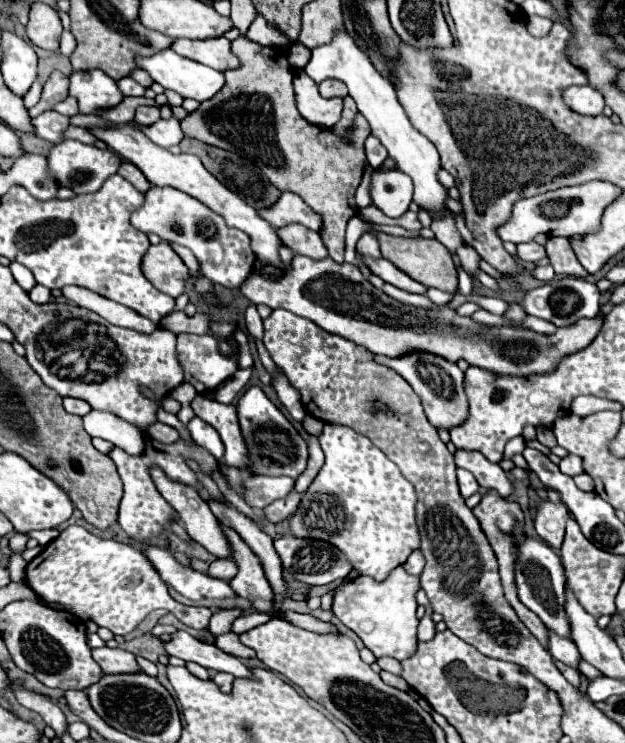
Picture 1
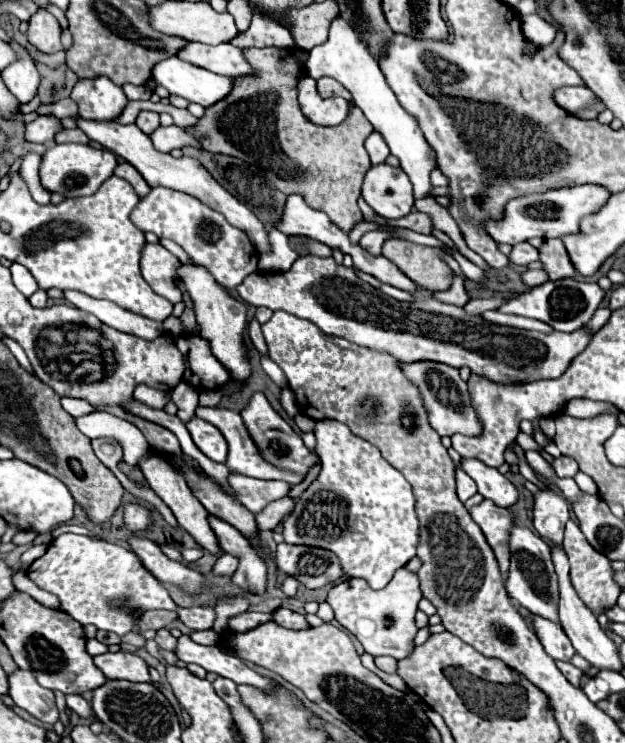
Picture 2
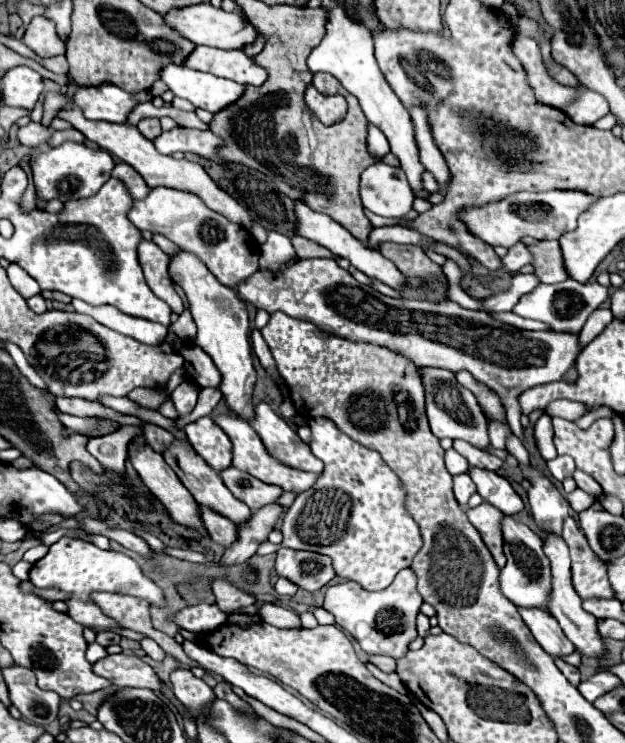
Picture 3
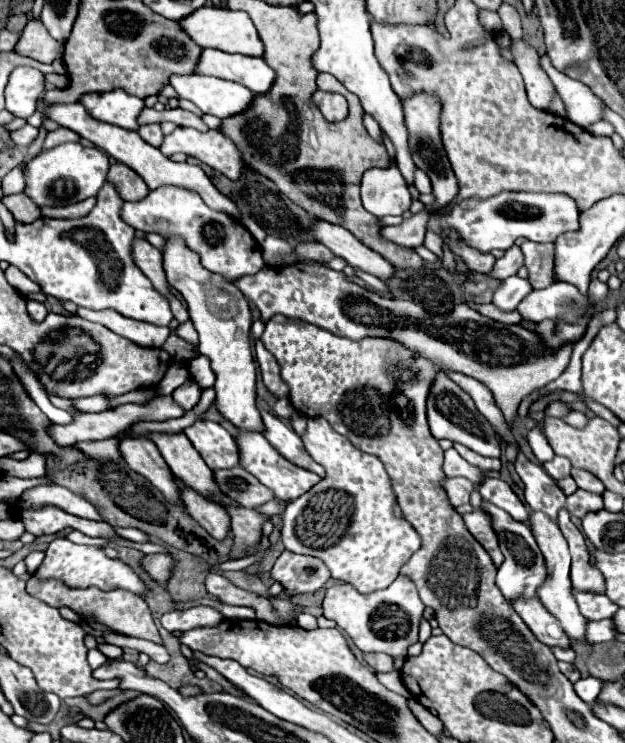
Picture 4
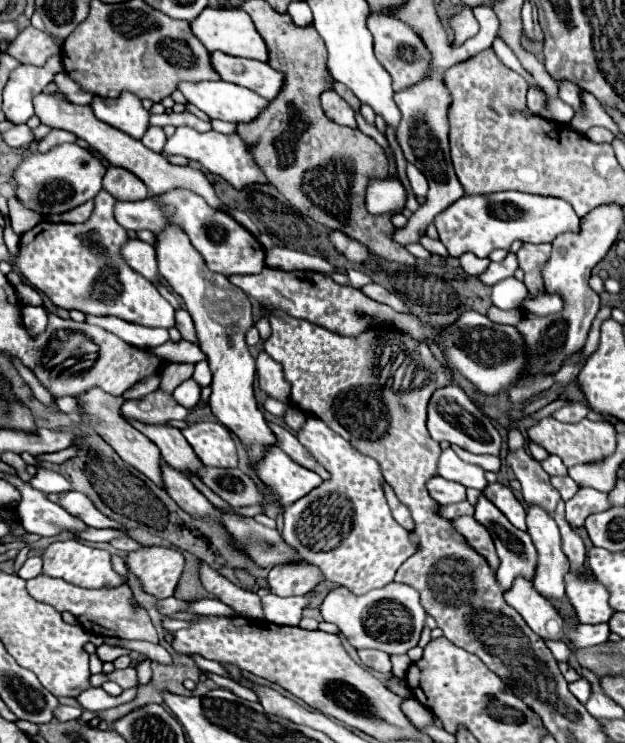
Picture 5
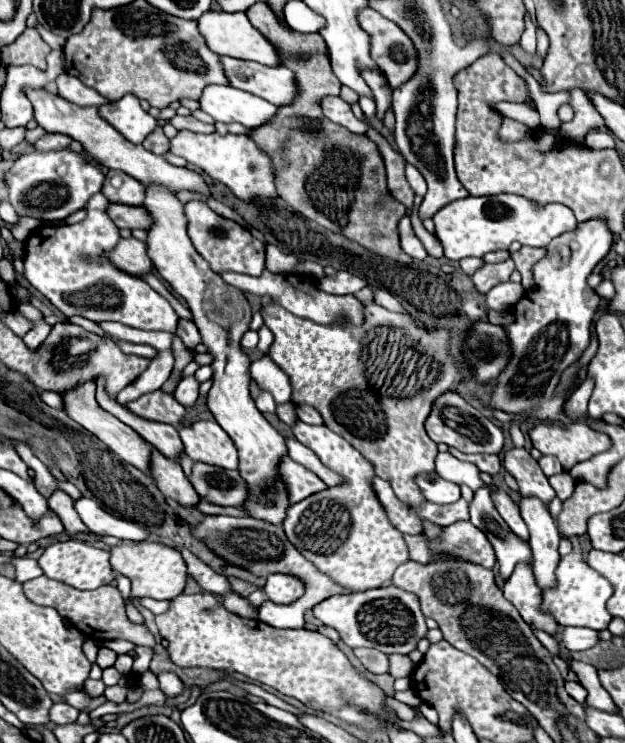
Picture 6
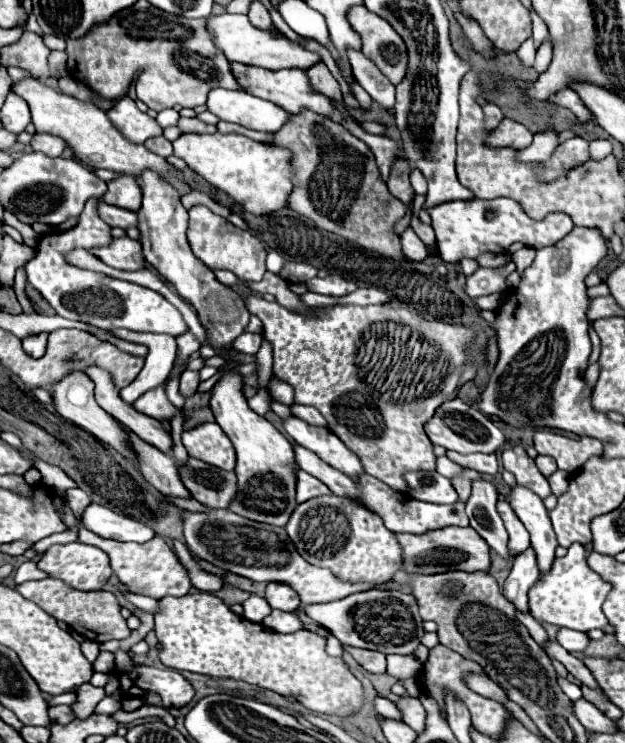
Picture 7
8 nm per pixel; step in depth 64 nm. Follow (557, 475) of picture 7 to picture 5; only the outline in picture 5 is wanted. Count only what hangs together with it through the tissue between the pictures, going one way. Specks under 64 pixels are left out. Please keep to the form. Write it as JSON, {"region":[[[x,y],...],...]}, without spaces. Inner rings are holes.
{"region":[[[564,476],[564,478],[552,478],[552,484],[554,484],[554,488],[562,494],[564,500],[570,498],[570,492],[576,492],[576,482],[574,482],[570,476]]]}

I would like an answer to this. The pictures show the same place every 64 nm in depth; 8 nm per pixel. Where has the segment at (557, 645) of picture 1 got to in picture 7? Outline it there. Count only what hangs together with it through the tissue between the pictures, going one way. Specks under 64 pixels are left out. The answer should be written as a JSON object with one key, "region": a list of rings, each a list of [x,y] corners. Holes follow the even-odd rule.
{"region":[[[528,548],[514,560],[512,572],[508,574],[504,582],[504,596],[516,606],[518,612],[528,614],[528,592],[532,590],[532,584],[536,584],[540,572],[536,566],[534,550]]]}

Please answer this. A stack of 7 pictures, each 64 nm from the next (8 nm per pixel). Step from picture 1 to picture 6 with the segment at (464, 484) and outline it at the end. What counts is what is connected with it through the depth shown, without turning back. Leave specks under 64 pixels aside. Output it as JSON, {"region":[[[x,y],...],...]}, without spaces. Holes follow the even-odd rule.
{"region":[[[426,474],[426,476],[418,476],[416,478],[418,486],[422,488],[424,496],[428,502],[434,504],[452,504],[456,500],[460,500],[460,486],[454,482],[448,482],[444,478],[440,478],[438,474]]]}

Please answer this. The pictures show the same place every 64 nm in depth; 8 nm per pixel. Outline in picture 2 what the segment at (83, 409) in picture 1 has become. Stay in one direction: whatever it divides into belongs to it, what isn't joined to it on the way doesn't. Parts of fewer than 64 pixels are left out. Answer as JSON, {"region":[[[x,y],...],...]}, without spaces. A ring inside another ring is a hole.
{"region":[[[62,398],[62,408],[64,408],[68,414],[76,416],[76,418],[82,416],[82,414],[94,412],[94,408],[92,408],[88,402],[84,402],[84,400],[78,398]]]}

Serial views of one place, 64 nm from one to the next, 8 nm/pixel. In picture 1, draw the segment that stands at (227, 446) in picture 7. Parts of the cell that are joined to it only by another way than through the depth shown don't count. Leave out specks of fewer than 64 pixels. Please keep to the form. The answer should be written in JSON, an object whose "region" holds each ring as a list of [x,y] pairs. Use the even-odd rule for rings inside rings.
{"region":[[[194,416],[194,418],[188,422],[188,426],[186,426],[186,428],[188,428],[188,432],[190,432],[192,440],[194,440],[196,444],[204,446],[208,452],[212,452],[216,460],[220,460],[220,458],[224,456],[222,440],[220,440],[218,432],[216,432],[210,424],[206,424],[204,420],[200,420],[200,418],[196,418],[196,416]]]}

